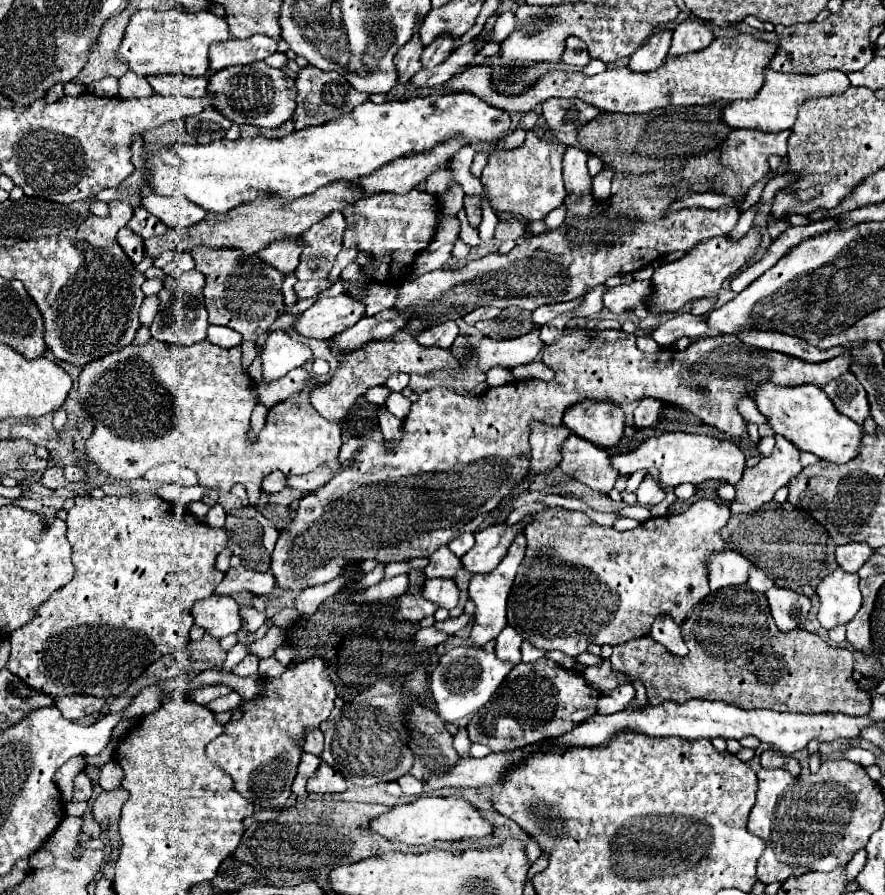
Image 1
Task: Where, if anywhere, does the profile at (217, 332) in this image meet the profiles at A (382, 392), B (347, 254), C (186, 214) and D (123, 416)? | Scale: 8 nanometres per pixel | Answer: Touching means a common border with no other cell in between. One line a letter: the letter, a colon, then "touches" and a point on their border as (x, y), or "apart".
A: apart
B: apart
C: apart
D: touches (221, 347)

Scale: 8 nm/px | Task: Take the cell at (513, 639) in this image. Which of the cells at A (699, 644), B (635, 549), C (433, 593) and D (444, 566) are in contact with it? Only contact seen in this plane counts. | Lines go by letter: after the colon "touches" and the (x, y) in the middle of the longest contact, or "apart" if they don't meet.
A: apart
B: touches (515, 631)
C: apart
D: apart

